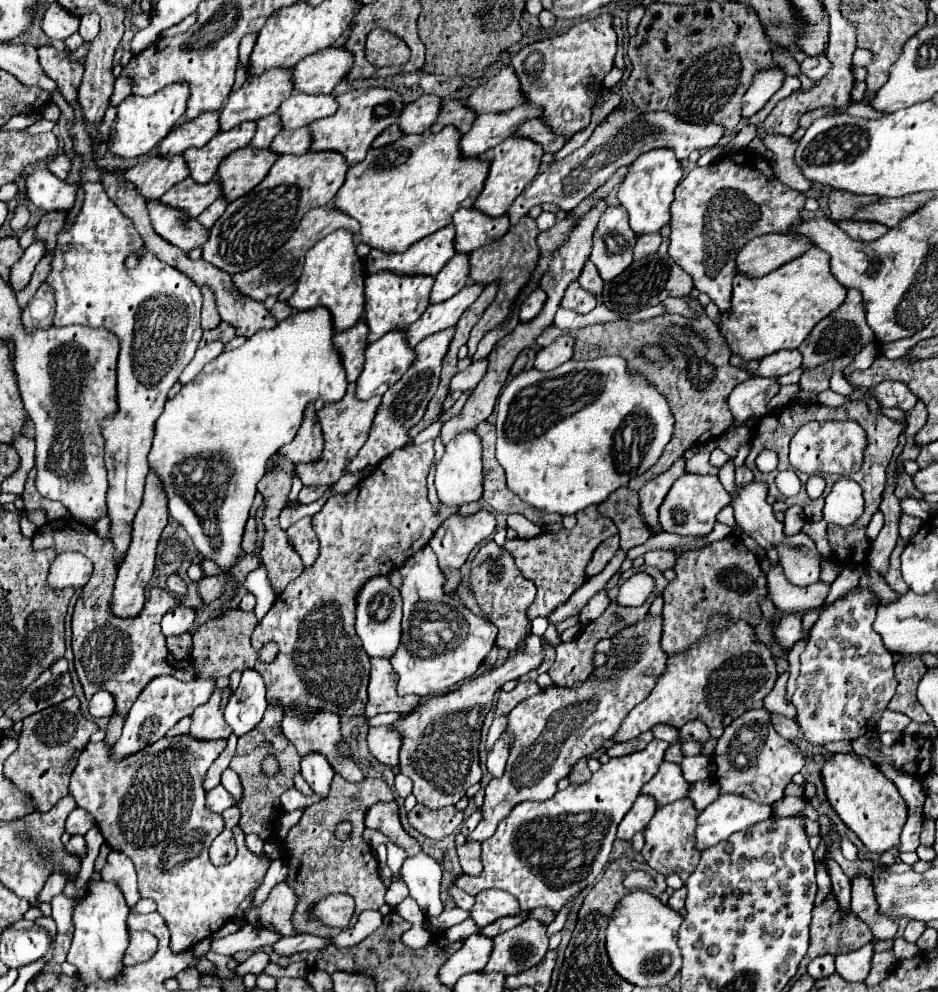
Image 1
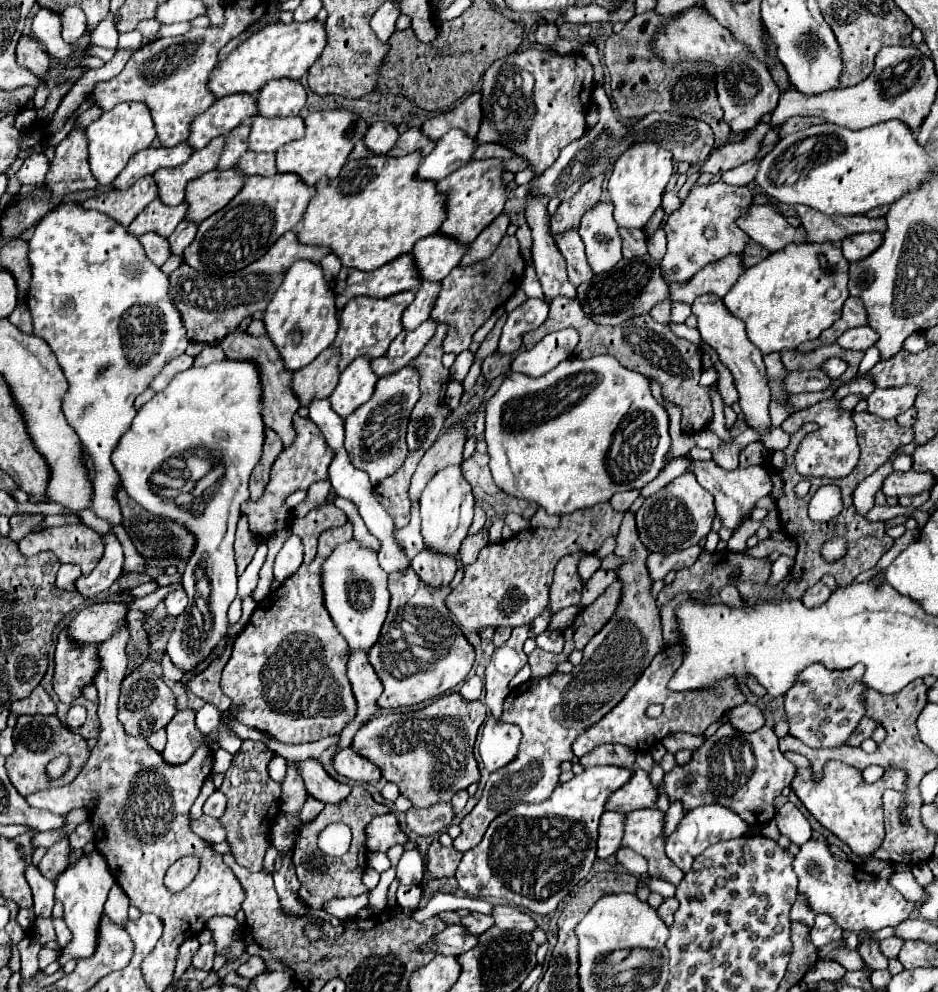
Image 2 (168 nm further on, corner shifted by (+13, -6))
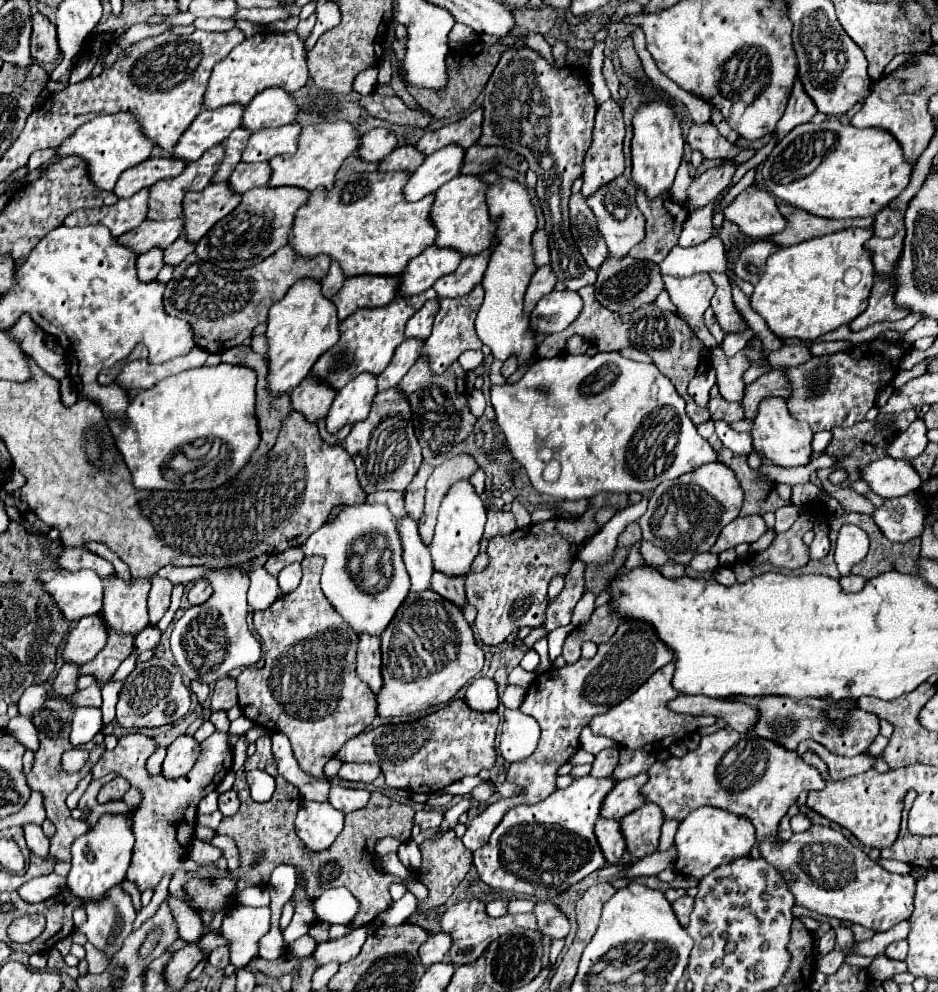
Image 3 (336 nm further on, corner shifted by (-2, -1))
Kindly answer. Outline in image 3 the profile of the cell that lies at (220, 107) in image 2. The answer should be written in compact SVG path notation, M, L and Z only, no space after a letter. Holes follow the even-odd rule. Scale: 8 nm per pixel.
M241 104L221 106L219 110L203 110L193 120L193 124L183 132L171 156L175 160L185 162L199 160L205 150L209 150L215 144L221 144L227 138L227 134L231 134L231 130L239 128L241 114L243 114Z

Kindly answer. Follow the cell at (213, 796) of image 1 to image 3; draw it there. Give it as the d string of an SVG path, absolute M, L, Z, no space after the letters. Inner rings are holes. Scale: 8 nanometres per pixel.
M229 790L219 796L219 810L223 816L233 816L239 810L239 798L235 790Z

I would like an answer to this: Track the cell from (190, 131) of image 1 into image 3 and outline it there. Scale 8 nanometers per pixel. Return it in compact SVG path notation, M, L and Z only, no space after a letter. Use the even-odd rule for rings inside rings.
M149 158L143 164L137 164L129 170L125 170L115 184L113 192L119 198L131 198L141 188L149 188L159 180L175 178L183 172L185 162L175 158Z

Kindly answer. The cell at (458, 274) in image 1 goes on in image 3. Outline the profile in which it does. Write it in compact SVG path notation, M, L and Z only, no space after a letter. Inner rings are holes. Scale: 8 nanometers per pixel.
M429 300L427 306L423 306L421 310L417 310L413 314L413 318L407 322L405 338L427 340L431 336L431 326L433 326L433 318L435 318L437 310L439 310L439 302L437 300Z

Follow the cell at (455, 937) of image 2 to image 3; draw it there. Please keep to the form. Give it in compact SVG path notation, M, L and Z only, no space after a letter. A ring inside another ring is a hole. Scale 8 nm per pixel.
M435 934L435 936L429 936L419 946L419 958L423 966L429 968L435 962L443 962L447 958L449 948L451 948L451 938L447 934Z

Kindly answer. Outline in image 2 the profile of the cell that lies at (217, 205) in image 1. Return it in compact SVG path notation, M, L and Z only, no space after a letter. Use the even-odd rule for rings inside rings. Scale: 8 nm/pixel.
M184 219L184 221L182 221L178 227L176 227L176 231L174 231L174 233L168 237L172 253L182 255L184 247L188 247L188 245L192 243L192 239L194 239L196 231L198 231L198 223L192 223L192 221Z

